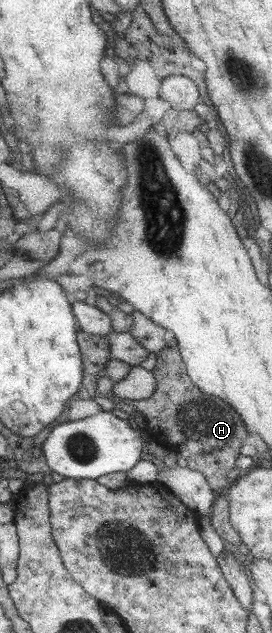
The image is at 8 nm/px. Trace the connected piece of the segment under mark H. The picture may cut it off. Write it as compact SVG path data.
M165 348L157 355L156 367L153 373L158 381L158 388L149 399L139 401L120 398L114 387L118 381L109 376L99 379L98 393L106 396L114 403L133 405L146 420L146 432L149 437L157 437L161 441L161 434L165 441L173 447L178 447L178 452L188 461L188 467L200 471L207 476L213 491L218 495L225 494L233 486L234 481L230 473L241 457L241 447L249 437L249 430L242 420L240 413L223 399L203 393L188 374L188 367L182 358L181 349Z

